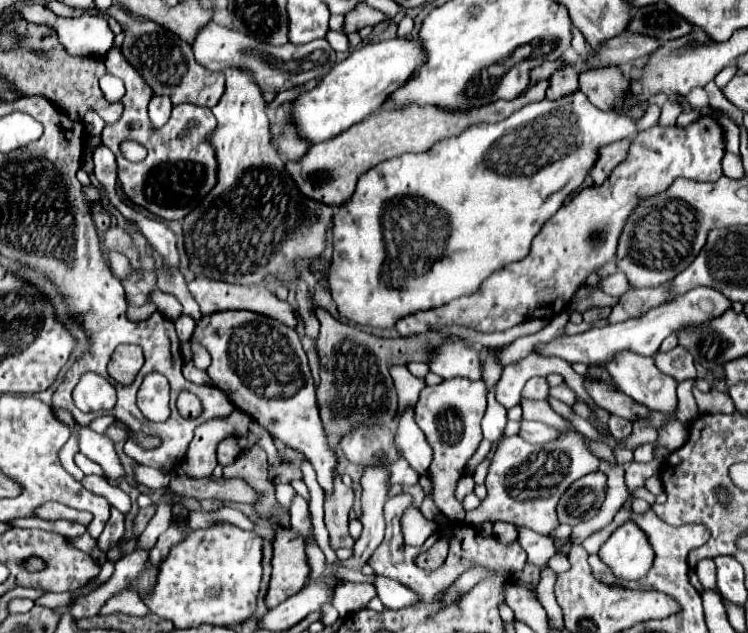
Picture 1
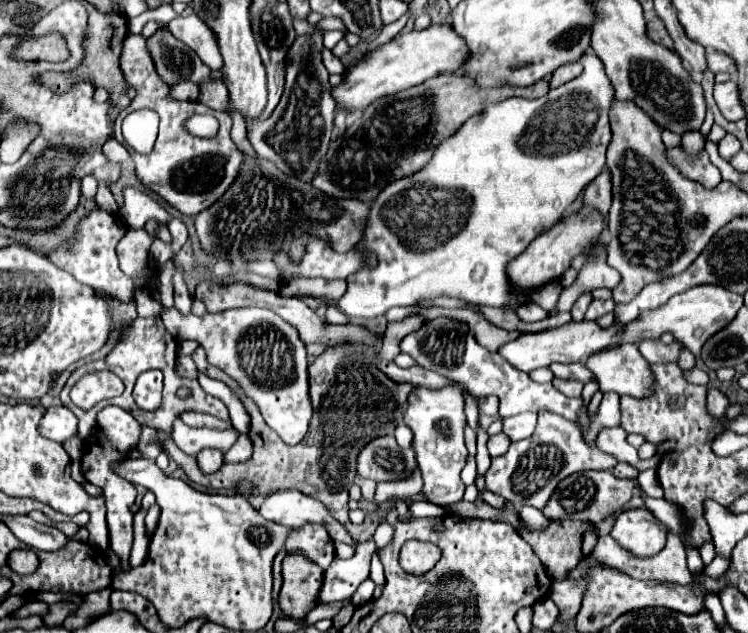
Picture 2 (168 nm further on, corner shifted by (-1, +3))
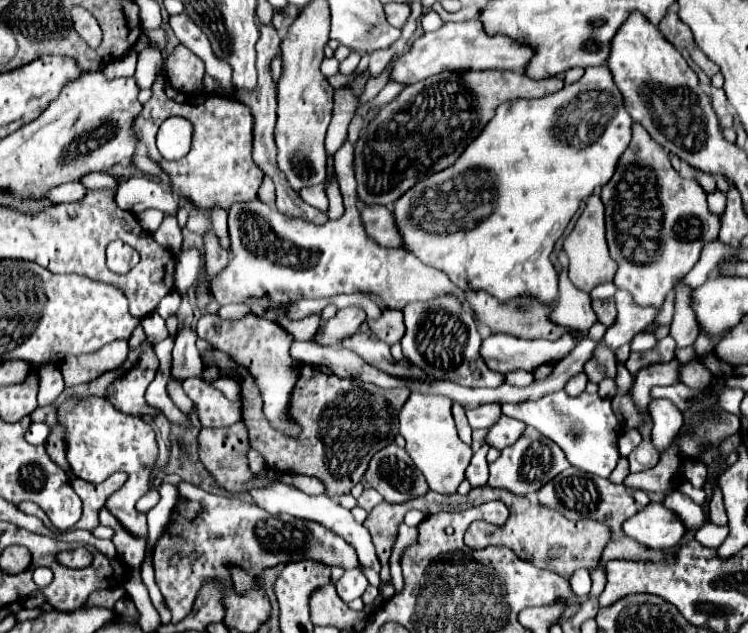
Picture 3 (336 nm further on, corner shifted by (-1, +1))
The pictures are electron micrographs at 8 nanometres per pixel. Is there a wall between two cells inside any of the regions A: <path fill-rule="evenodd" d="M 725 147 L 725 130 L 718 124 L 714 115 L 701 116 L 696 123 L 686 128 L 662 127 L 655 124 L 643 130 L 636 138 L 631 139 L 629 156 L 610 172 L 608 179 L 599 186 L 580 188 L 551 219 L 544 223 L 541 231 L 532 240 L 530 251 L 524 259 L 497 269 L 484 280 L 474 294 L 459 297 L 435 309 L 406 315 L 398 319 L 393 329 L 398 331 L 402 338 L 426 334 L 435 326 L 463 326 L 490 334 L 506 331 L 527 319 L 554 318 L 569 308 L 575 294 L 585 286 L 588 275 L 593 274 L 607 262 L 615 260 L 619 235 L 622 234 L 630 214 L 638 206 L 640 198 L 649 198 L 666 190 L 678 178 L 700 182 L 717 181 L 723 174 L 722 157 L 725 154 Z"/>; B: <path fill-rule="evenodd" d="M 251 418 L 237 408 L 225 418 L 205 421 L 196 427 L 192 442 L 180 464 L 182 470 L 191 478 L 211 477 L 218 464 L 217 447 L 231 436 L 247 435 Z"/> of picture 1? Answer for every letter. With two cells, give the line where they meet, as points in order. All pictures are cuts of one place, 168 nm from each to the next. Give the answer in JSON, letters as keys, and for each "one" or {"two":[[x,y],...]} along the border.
{"A":"one","B":"one"}

